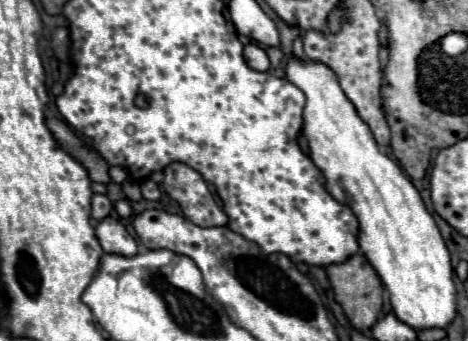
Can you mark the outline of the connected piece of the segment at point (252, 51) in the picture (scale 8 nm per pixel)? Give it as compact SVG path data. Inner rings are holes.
M246 44L244 46L244 58L246 58L248 66L254 68L254 70L266 72L270 68L270 60L268 60L266 52L258 44Z

